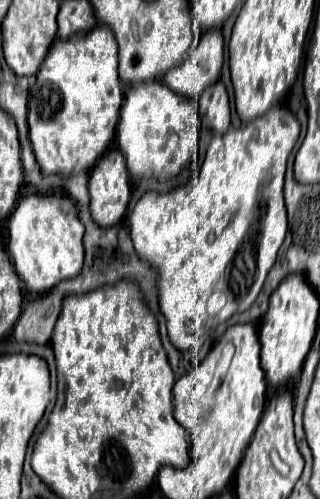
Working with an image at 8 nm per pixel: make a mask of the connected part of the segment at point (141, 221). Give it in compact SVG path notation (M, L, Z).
M275 106L247 126L215 134L199 174L185 186L169 192L147 192L127 220L137 256L157 272L159 308L165 314L173 346L181 352L201 350L207 334L235 312L245 312L259 296L287 234L283 178L287 158L299 138L299 120L287 108Z

